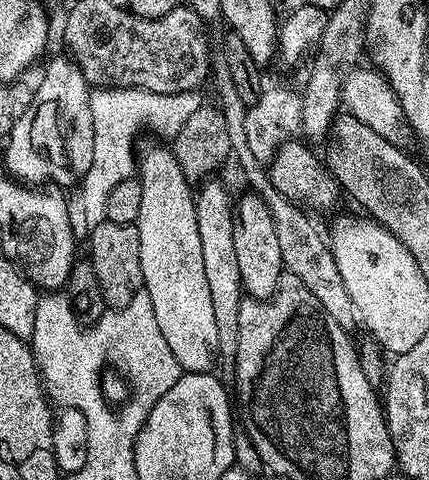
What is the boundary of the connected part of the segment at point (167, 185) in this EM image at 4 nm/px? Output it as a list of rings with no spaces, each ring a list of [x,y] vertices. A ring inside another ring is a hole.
[[[153,143],[139,153],[139,180],[143,187],[143,199],[140,200],[139,219],[136,227],[139,231],[139,263],[143,267],[143,279],[141,280],[143,292],[151,295],[151,307],[155,307],[155,319],[159,319],[159,331],[163,331],[163,339],[167,339],[167,347],[175,355],[175,359],[180,363],[182,370],[187,373],[207,373],[214,367],[213,364],[219,361],[221,352],[221,340],[219,331],[215,324],[215,306],[211,304],[211,294],[207,287],[207,274],[203,272],[203,243],[199,243],[199,223],[195,223],[195,189],[190,181],[183,175],[179,163],[175,159],[172,148],[163,146],[161,143]]]

